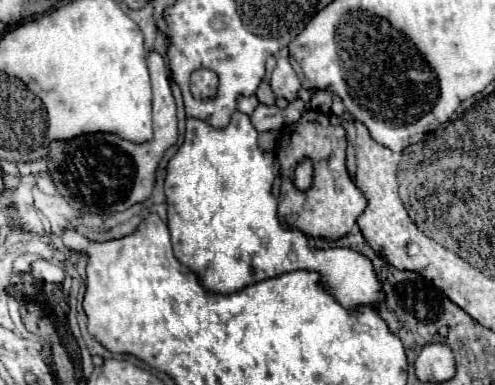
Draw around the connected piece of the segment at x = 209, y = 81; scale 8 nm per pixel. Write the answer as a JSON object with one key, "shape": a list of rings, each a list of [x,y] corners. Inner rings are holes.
{"shape":[[[197,69],[191,75],[191,93],[195,98],[196,93],[201,99],[213,98],[218,84],[217,75],[211,69]],[[206,95],[210,95],[210,97]]]}

